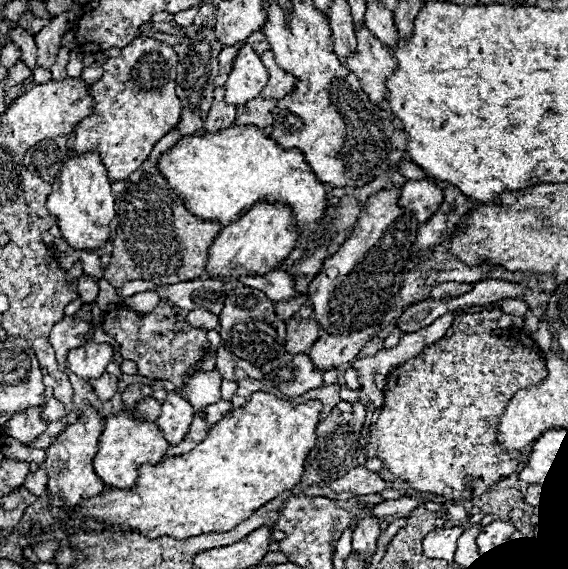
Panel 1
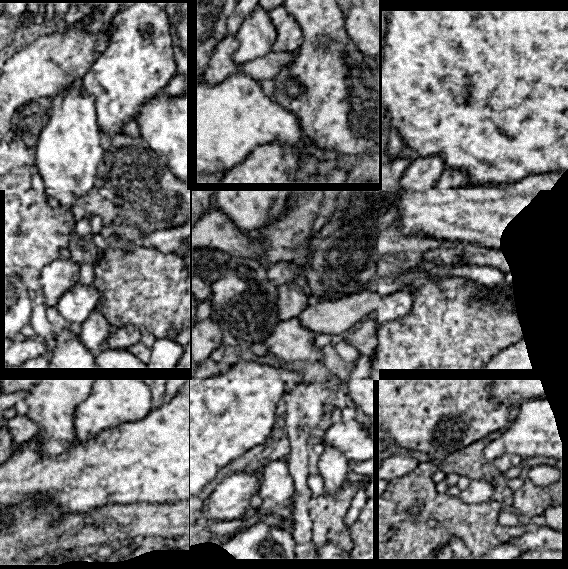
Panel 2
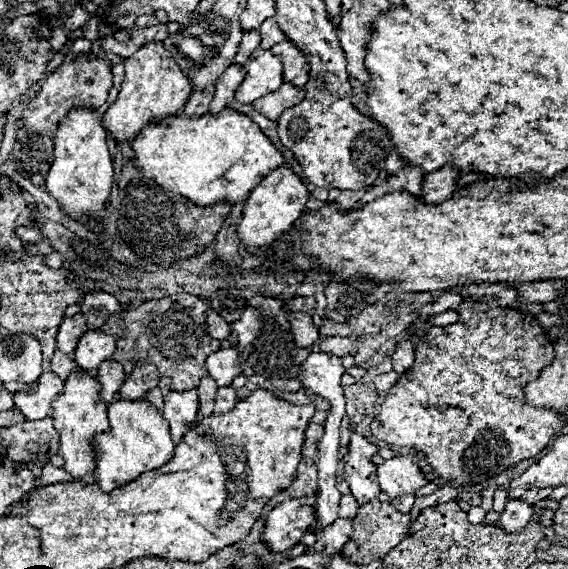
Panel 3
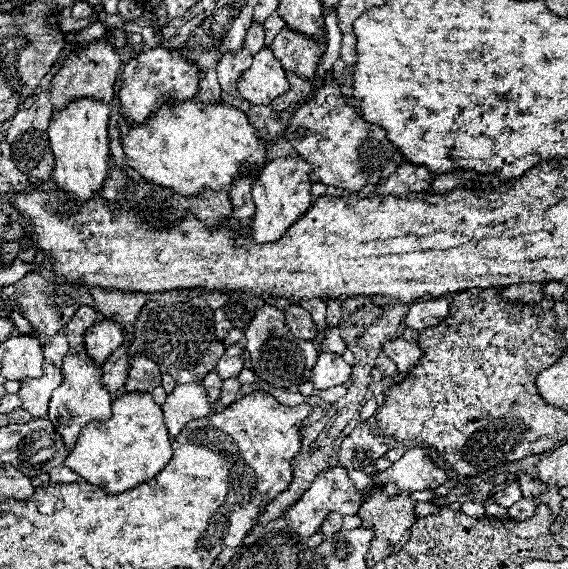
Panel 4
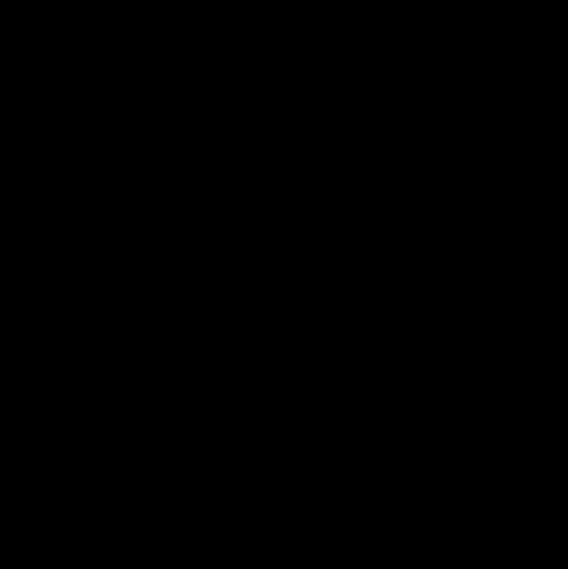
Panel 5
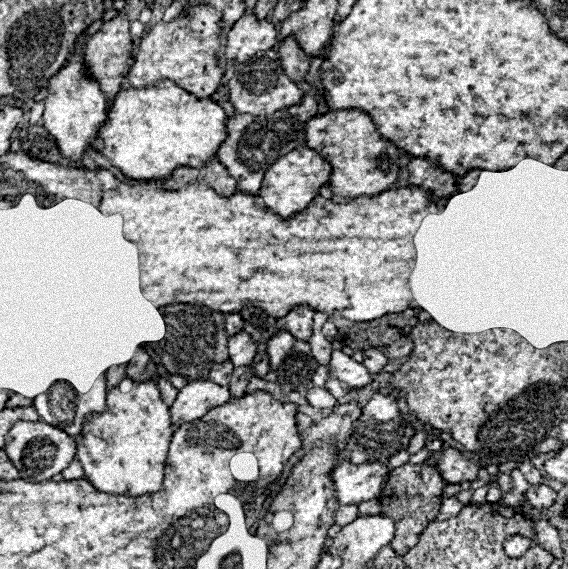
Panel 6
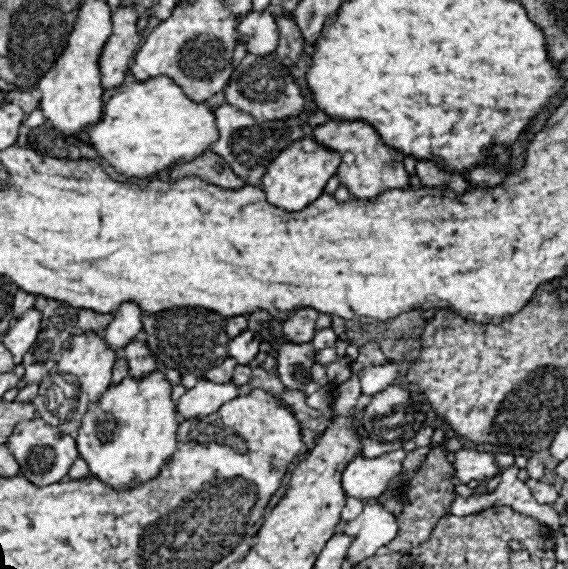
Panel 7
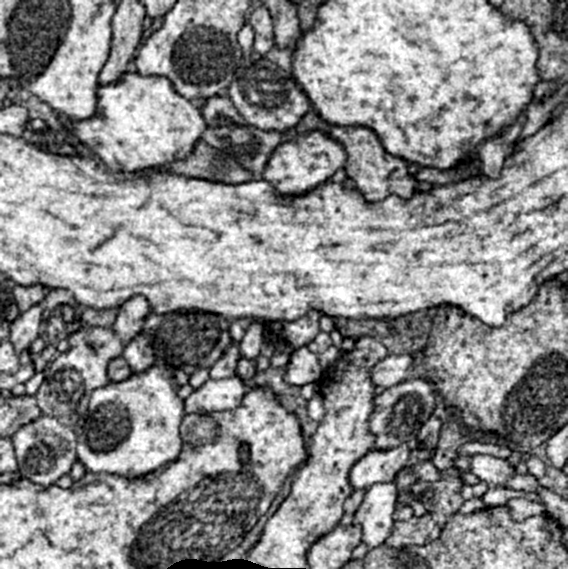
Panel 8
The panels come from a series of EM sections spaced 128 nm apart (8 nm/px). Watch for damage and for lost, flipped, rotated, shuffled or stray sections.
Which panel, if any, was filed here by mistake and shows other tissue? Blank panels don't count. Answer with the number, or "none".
none

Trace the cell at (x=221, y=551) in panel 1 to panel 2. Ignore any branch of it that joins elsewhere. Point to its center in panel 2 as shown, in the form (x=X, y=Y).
(x=230, y=500)

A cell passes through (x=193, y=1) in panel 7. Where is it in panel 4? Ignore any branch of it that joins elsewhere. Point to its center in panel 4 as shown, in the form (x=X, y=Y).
(x=161, y=76)

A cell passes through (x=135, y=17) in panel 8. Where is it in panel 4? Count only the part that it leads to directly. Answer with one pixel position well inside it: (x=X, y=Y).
(x=90, y=73)

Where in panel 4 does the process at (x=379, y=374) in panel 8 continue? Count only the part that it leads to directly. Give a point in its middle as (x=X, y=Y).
(x=331, y=370)

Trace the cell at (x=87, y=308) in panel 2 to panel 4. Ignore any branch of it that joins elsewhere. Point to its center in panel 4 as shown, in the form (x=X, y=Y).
(x=101, y=340)

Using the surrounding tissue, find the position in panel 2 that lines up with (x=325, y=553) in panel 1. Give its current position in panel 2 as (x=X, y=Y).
(x=293, y=512)

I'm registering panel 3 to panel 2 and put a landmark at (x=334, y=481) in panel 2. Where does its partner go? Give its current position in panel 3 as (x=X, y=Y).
(x=365, y=520)

